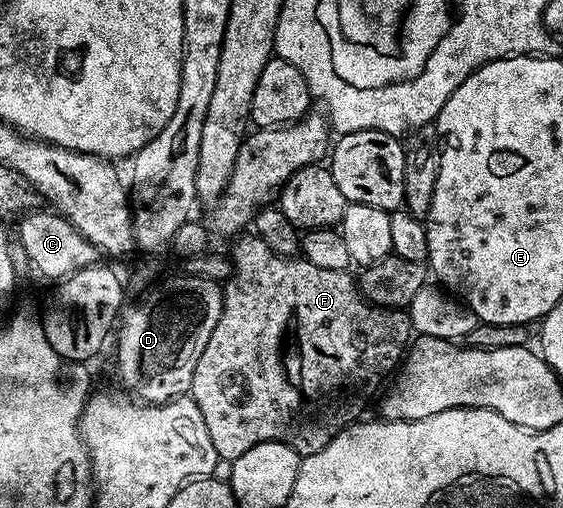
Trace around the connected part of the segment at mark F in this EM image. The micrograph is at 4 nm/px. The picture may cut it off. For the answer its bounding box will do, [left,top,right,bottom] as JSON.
[191,234,411,461]

